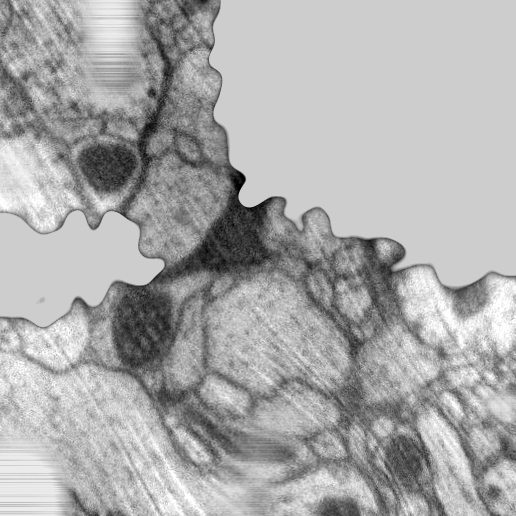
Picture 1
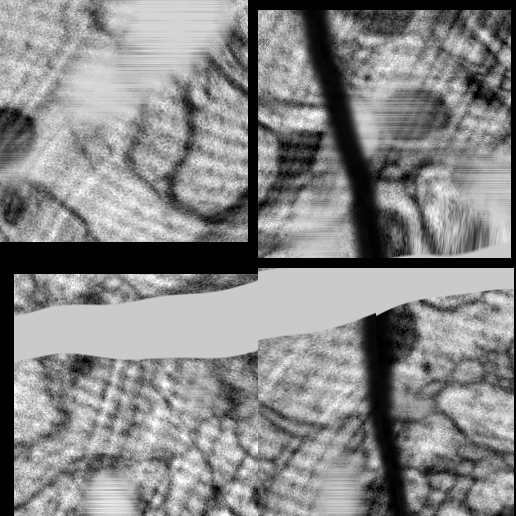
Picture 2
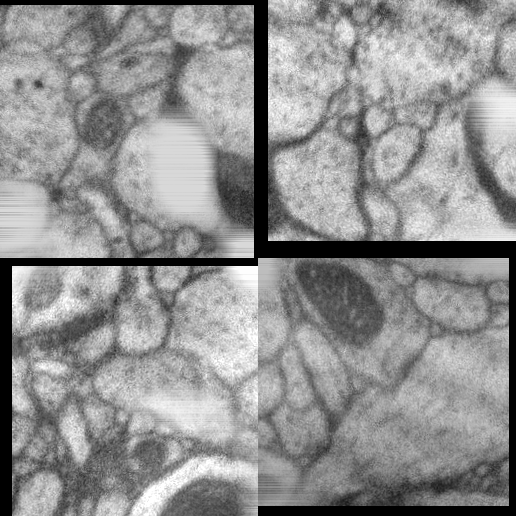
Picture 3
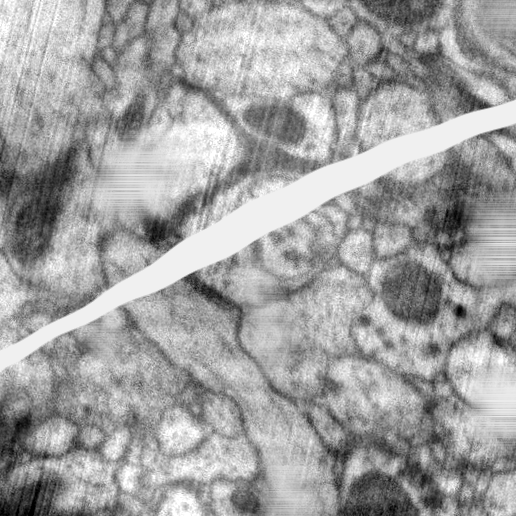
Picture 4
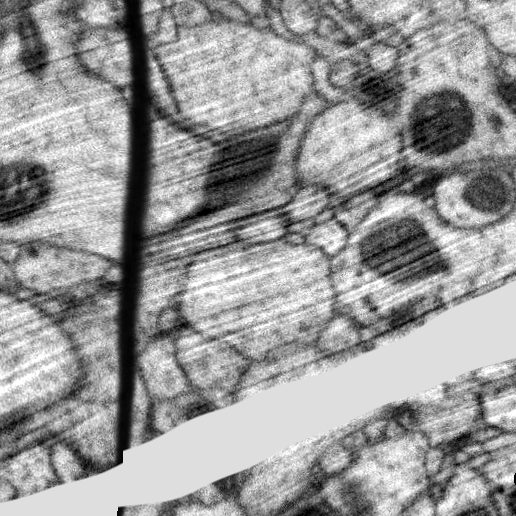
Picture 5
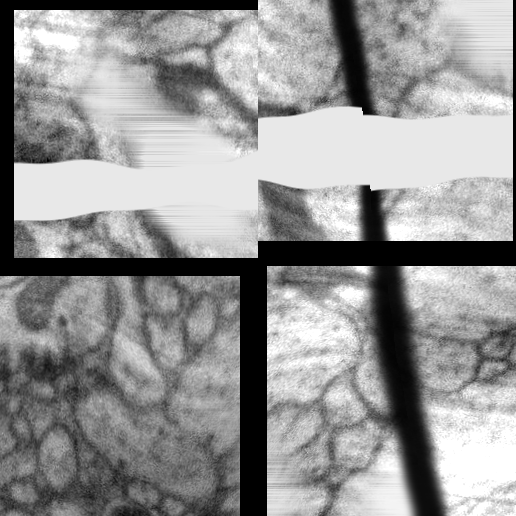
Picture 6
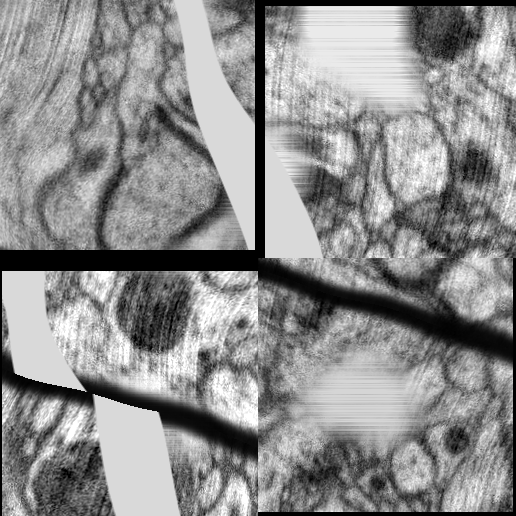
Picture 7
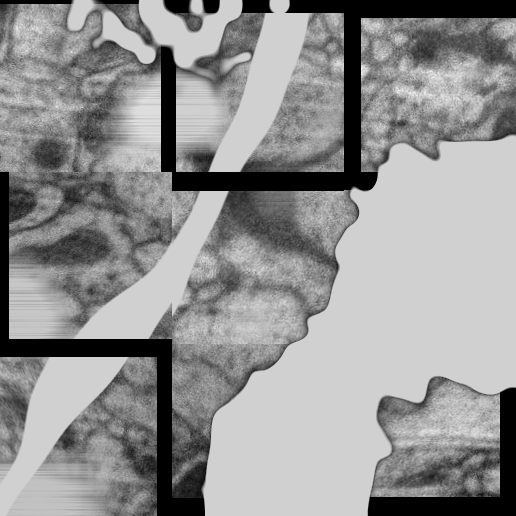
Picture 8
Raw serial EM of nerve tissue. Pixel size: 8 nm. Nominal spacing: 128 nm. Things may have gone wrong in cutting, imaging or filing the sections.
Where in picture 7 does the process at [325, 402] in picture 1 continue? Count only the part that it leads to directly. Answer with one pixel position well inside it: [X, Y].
[466, 367]

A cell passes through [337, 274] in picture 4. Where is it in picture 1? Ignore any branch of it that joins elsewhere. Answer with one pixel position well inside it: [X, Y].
[271, 328]

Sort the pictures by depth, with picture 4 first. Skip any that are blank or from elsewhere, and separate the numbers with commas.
4, 7, 2, 5, 8, 3, 6, 1

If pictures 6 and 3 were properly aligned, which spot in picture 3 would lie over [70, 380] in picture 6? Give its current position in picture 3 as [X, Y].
[70, 345]

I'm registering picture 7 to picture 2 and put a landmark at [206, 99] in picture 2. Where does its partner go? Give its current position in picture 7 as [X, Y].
[150, 160]

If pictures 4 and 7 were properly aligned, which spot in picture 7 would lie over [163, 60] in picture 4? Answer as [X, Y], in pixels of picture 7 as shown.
[145, 85]

